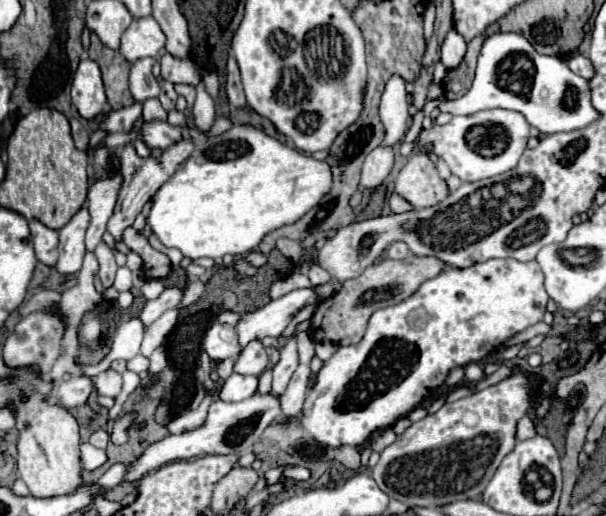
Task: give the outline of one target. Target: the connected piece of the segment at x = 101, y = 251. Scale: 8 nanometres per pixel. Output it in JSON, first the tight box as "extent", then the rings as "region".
{"extent":[94,242,118,288],"region":[[[100,242],[96,246],[94,254],[96,254],[98,262],[100,262],[100,274],[98,276],[100,276],[102,284],[104,284],[104,288],[108,288],[108,286],[114,284],[114,274],[118,270],[116,260],[114,260],[114,252],[112,252],[112,248],[106,242]]]}

